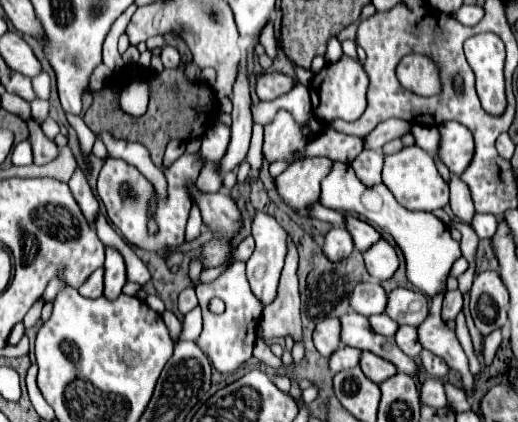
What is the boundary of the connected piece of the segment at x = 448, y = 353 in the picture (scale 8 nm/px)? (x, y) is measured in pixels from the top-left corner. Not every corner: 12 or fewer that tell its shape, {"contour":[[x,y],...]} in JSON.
{"contour":[[435,294],[419,342],[456,370],[467,396],[473,388],[468,358],[441,318],[443,294]]}

